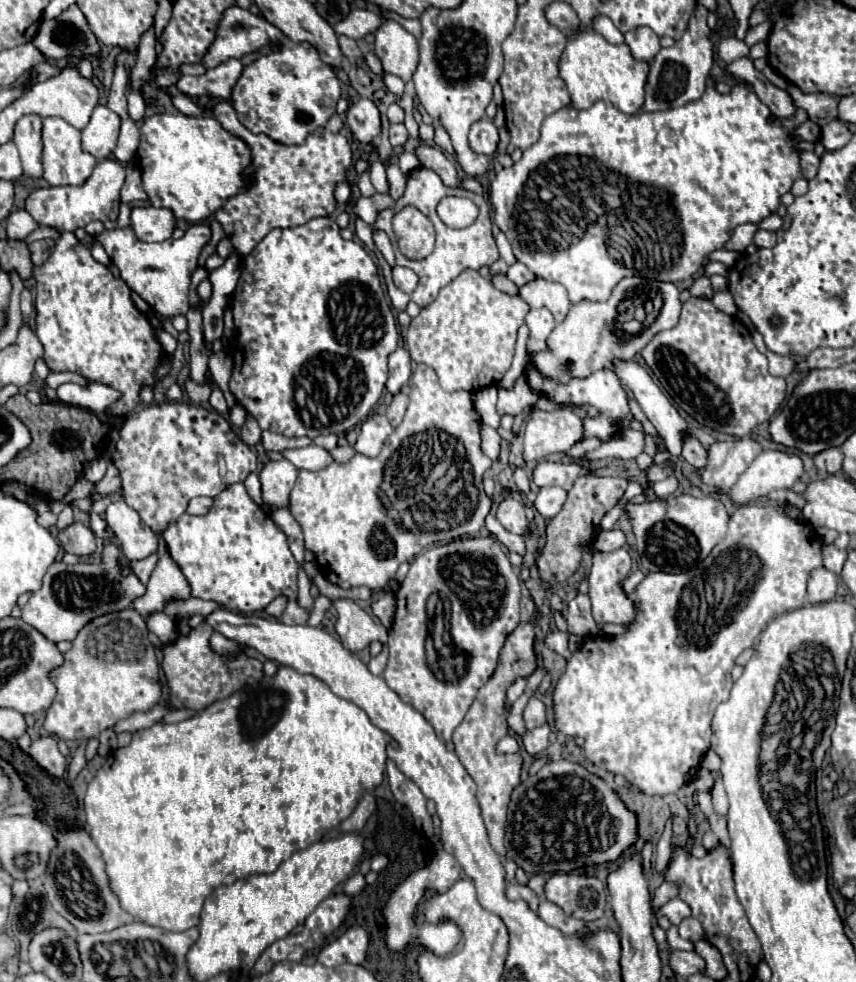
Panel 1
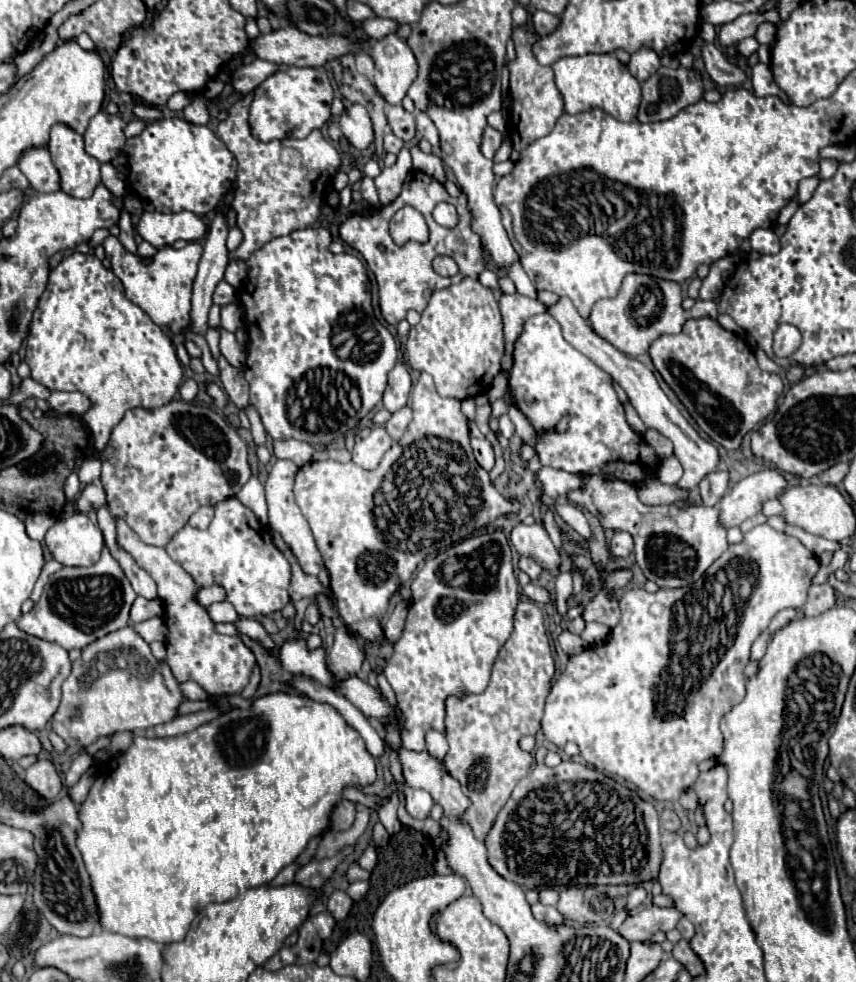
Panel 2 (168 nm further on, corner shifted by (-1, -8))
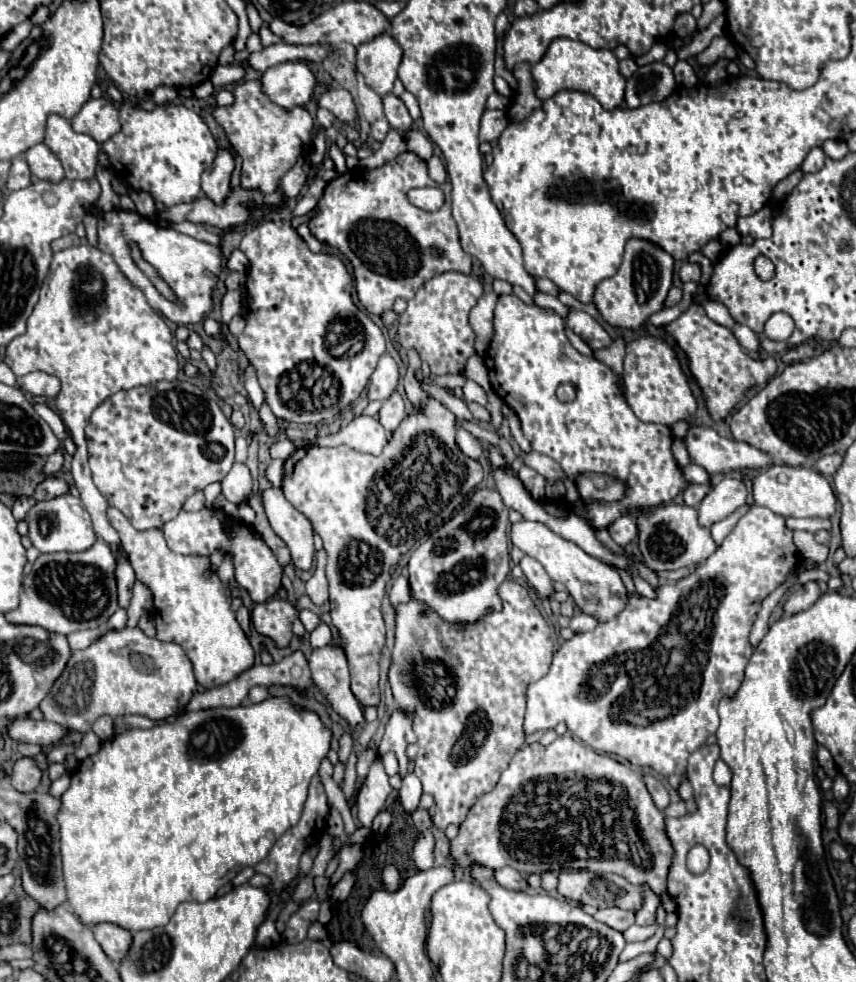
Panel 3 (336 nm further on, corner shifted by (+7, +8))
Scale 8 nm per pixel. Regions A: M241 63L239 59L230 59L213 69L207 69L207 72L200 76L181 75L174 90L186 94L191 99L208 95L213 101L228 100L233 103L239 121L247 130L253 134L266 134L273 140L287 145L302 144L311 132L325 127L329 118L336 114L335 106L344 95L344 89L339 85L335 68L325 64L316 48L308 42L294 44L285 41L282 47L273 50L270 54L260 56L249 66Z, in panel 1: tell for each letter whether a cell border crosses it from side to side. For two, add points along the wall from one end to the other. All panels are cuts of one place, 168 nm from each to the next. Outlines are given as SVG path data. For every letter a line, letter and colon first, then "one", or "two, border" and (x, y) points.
A: two, border (244, 66), (233, 85), (230, 100)

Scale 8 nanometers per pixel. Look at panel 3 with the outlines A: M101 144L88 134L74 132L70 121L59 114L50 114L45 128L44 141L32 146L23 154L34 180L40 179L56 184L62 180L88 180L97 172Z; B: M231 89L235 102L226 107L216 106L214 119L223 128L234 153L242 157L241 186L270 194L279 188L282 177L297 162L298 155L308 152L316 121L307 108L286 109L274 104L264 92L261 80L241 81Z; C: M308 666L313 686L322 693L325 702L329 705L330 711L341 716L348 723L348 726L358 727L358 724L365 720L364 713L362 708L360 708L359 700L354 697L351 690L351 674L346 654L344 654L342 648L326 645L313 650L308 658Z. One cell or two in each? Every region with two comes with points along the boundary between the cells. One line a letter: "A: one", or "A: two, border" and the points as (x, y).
A: two, border (42, 143), (57, 157), (65, 178)
B: one
C: one

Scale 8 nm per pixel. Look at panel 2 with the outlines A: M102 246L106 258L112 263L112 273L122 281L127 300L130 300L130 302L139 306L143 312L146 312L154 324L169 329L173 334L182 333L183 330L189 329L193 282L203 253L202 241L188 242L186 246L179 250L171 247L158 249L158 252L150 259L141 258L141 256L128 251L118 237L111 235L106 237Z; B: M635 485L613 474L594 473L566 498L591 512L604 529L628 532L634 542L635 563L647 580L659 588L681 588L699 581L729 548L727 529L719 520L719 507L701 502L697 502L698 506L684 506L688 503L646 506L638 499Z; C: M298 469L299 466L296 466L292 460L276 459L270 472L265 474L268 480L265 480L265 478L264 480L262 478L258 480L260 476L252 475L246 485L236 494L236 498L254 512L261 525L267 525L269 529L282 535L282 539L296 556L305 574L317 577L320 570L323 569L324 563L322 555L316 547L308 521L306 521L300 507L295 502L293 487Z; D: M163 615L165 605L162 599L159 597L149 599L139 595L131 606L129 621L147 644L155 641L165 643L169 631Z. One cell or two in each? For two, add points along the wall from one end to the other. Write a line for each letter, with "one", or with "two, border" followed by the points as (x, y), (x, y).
A: one
B: one
C: two, border (263, 480), (266, 502), (267, 524)
D: two, border (162, 617), (149, 617), (144, 621), (132, 624)

